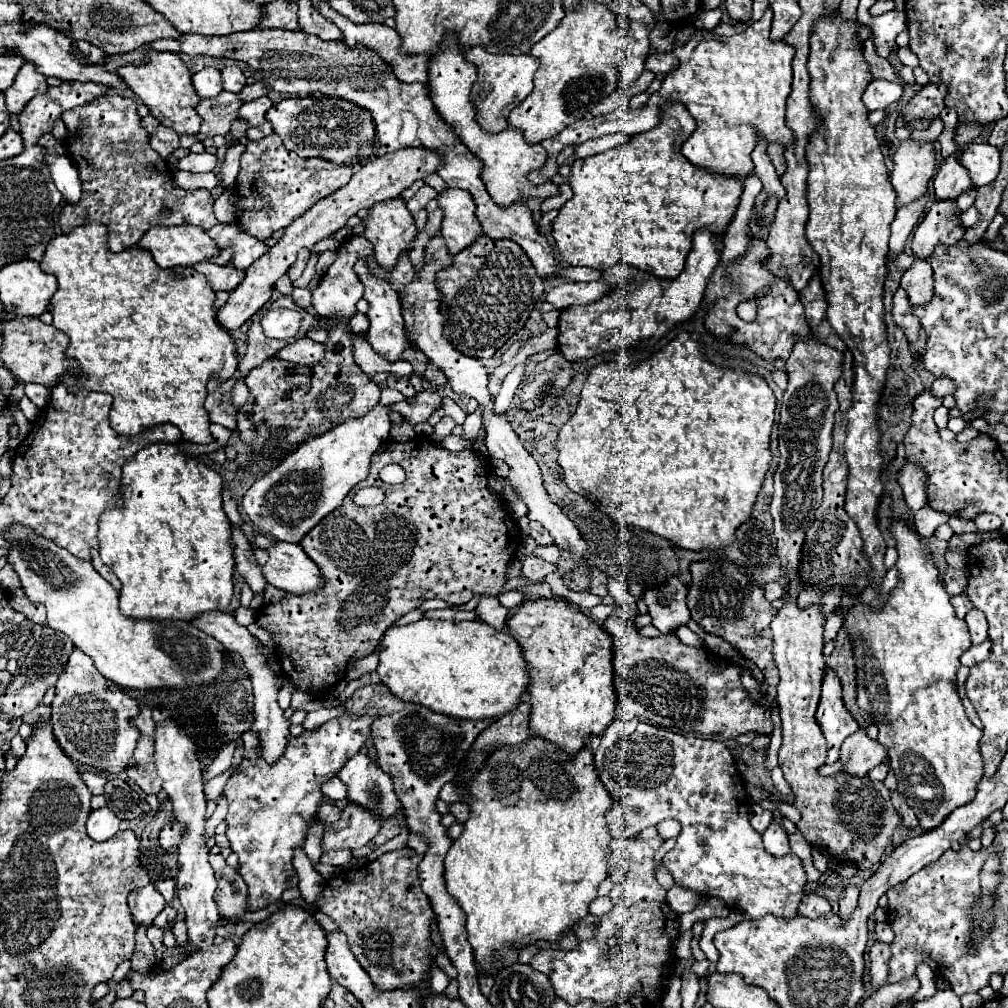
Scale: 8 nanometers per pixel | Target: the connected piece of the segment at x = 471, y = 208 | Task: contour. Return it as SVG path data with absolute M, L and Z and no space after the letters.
M444 189L438 193L436 201L444 211L442 237L446 241L446 249L448 253L456 255L482 235L480 221L476 219L474 199L464 189Z

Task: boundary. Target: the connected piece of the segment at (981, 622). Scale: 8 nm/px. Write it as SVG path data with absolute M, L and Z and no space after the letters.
M970 609L966 613L964 621L968 625L968 631L970 631L970 637L972 637L972 645L978 645L988 637L988 623L986 623L986 615L982 611Z

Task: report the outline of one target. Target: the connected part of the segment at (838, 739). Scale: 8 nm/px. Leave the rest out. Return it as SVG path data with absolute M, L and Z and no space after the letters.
M828 669L824 673L822 681L822 699L816 711L818 725L828 741L828 757L826 763L832 765L840 759L840 747L846 737L856 733L860 729L854 715L846 709L842 701L842 683L834 669Z

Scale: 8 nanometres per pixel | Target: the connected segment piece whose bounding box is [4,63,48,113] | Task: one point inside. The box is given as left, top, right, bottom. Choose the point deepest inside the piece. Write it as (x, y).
(29, 82)

